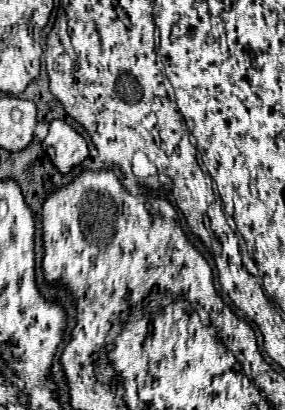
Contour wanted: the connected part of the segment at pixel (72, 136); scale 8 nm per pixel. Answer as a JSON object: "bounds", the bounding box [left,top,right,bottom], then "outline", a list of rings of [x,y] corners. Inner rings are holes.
{"bounds":[42,120,88,174],"outline":[[[52,120],[50,132],[42,142],[42,148],[48,152],[52,164],[62,172],[68,174],[74,166],[88,158],[88,144],[86,140],[66,122]]]}

